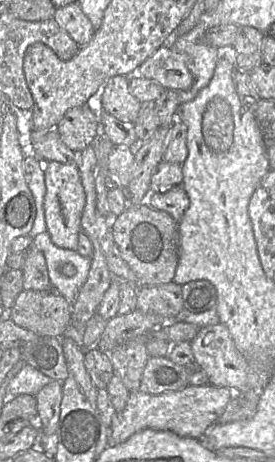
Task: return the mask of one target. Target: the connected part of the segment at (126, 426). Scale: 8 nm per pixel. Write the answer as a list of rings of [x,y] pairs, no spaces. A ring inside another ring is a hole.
[[[210,384],[186,387],[159,395],[138,390],[130,392],[125,408],[116,412],[109,426],[109,446],[125,442],[130,436],[146,428],[171,431],[180,437],[199,439],[215,424],[224,412],[234,391]]]

